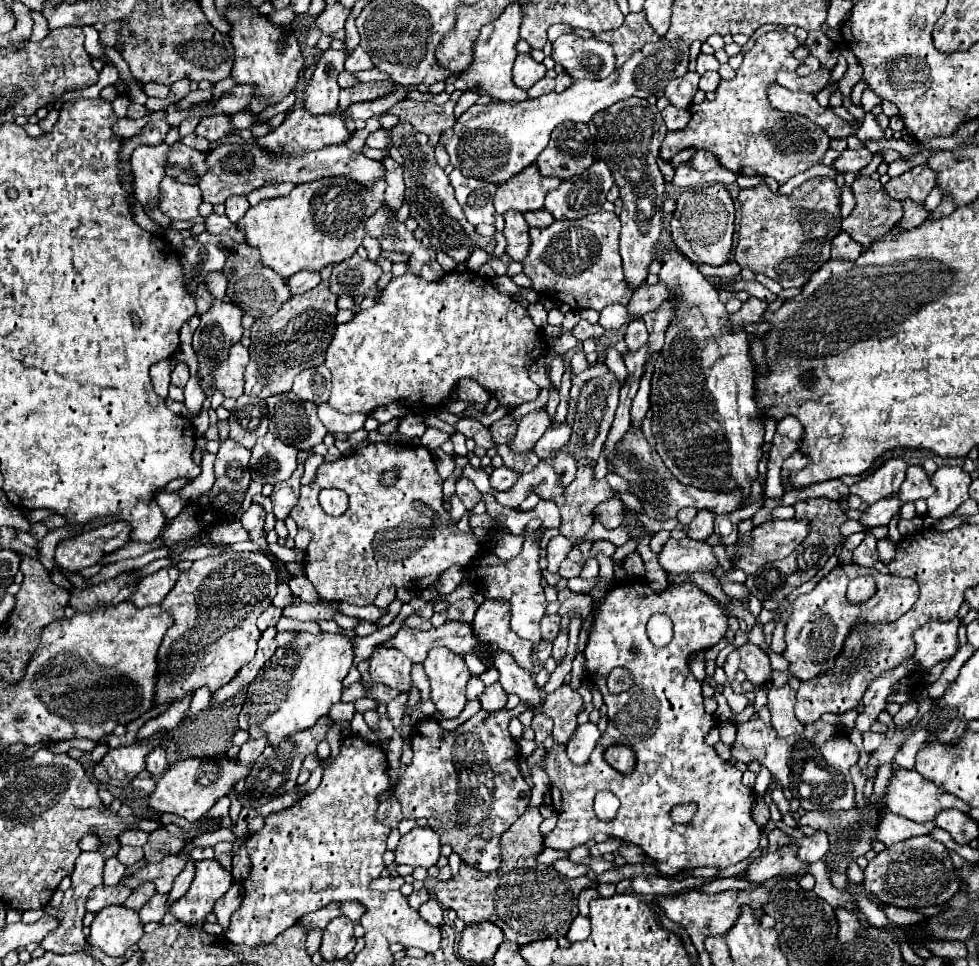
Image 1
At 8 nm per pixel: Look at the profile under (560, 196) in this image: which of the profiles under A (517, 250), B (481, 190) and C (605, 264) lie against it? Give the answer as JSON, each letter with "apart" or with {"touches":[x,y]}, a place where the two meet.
{"A":"apart","B":"apart","C":{"touches":[578,218]}}

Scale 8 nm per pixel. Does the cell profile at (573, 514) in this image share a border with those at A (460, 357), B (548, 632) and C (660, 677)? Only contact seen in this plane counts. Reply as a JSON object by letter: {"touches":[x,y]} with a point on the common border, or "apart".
{"A":"apart","B":"apart","C":"apart"}

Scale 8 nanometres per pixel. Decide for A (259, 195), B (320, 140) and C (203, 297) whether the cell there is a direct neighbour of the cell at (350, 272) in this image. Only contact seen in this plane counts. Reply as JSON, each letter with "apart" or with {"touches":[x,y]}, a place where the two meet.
{"A":"apart","B":"apart","C":"apart"}

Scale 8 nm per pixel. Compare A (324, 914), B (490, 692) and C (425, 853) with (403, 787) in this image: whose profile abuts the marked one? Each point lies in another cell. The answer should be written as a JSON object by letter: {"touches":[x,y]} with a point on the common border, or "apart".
{"A":"apart","B":{"touches":[492,711]},"C":{"touches":[436,833]}}

